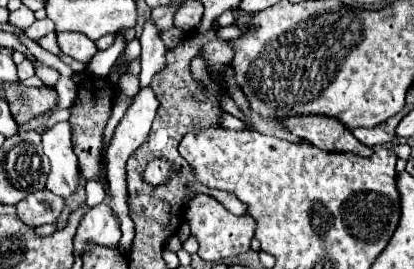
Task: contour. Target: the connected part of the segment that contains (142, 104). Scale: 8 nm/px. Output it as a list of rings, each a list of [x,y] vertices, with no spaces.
[[[151,87],[141,89],[141,91],[137,93],[137,97],[133,99],[131,107],[127,109],[125,117],[121,119],[121,123],[117,125],[115,137],[113,137],[113,141],[111,141],[111,145],[109,145],[109,149],[107,149],[107,165],[105,165],[105,169],[107,169],[107,197],[105,197],[105,203],[113,209],[115,217],[117,217],[119,223],[121,223],[121,229],[123,229],[123,237],[121,237],[121,241],[119,241],[119,251],[121,251],[121,253],[127,253],[127,251],[131,249],[131,239],[133,239],[133,235],[135,235],[133,219],[131,219],[131,215],[129,215],[129,203],[127,203],[129,197],[127,197],[125,163],[127,163],[127,159],[131,157],[131,153],[147,139],[157,107],[159,107],[159,103],[157,103],[155,93],[151,91]]]

